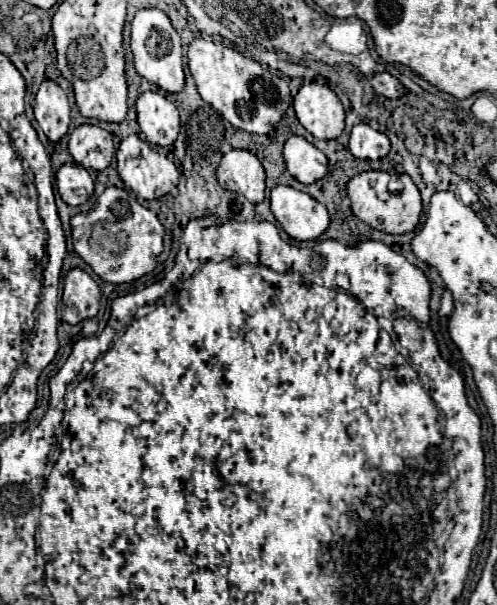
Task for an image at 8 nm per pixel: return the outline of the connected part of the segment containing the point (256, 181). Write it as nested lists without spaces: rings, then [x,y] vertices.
[[[246,149],[228,151],[218,165],[218,183],[222,189],[246,197],[250,203],[264,199],[264,167],[258,157]]]

